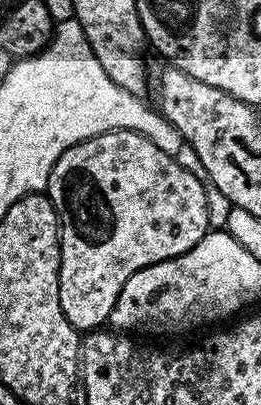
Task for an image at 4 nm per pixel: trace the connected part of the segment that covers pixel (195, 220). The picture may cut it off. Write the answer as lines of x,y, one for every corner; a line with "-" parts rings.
130,130
98,134
78,142
54,162
46,194
52,199
56,218
60,221
62,314
66,314
70,326
81,333
99,329
107,321
122,286
126,286
135,272
186,254
186,250
193,248
210,231
209,189
199,175
196,177
180,162
177,157
166,154
166,150
158,150
150,138
142,138
140,132

